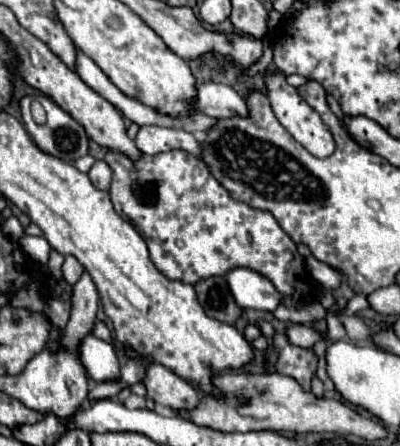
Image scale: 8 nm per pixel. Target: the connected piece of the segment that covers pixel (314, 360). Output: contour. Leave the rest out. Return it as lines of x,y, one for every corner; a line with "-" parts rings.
280,332
274,334
274,350
278,354
276,370
280,374
296,378
298,384
308,392
310,380
312,380
316,366
318,366
318,356
314,354
314,350
290,344
288,336
280,334

